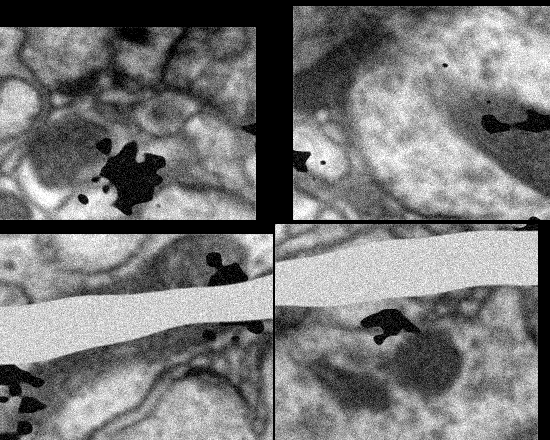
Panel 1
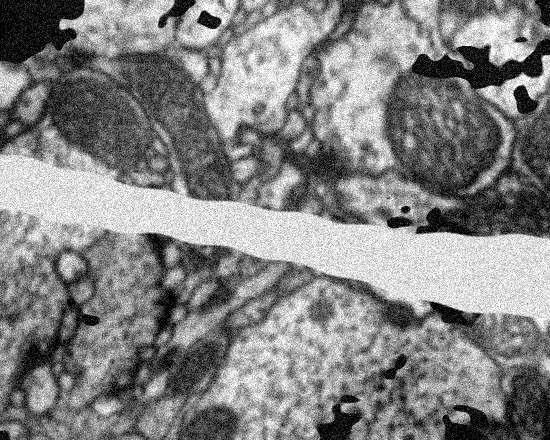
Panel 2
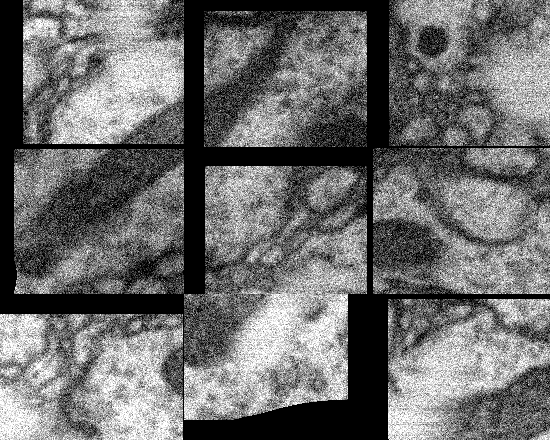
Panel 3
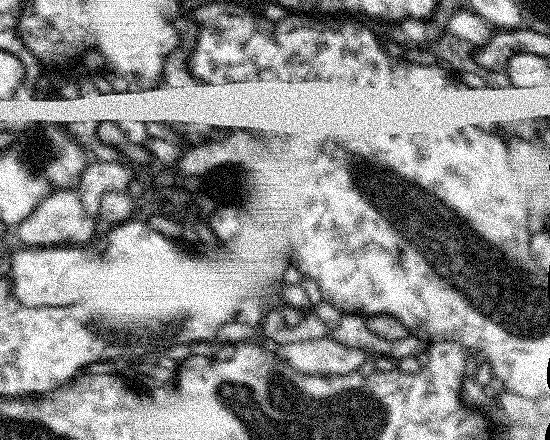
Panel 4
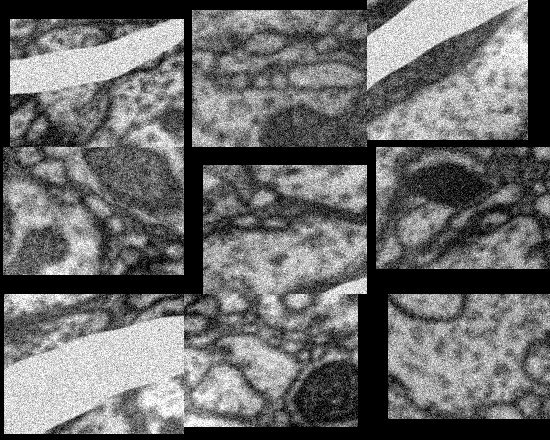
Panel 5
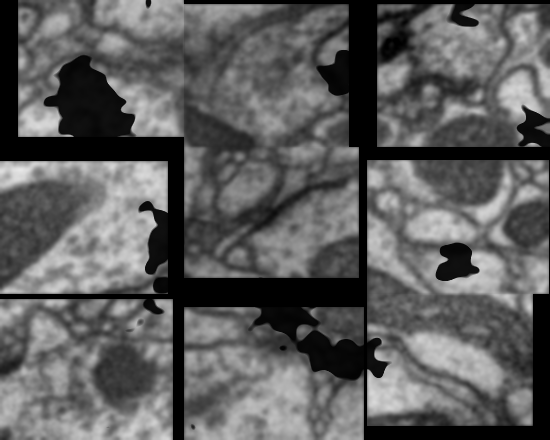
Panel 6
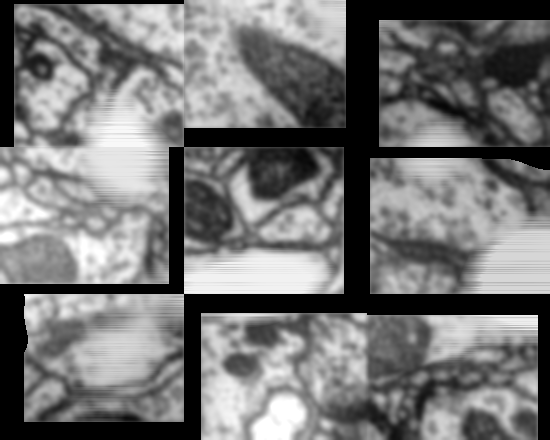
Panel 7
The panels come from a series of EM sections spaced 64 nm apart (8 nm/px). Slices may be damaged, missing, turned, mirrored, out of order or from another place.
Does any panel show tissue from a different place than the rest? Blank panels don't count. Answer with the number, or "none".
2

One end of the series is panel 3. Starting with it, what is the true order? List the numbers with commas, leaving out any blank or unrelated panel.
3, 5, 4, 7, 1, 6

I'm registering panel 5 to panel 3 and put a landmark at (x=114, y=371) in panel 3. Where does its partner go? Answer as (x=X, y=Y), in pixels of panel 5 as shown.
(x=214, y=131)

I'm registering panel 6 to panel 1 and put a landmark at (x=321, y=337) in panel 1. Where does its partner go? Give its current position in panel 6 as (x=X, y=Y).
(x=237, y=353)

